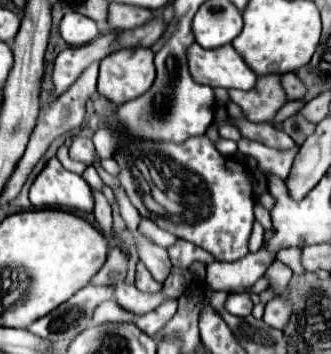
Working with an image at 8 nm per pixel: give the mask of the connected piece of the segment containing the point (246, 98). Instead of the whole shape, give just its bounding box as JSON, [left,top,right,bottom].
[229,75,287,123]

